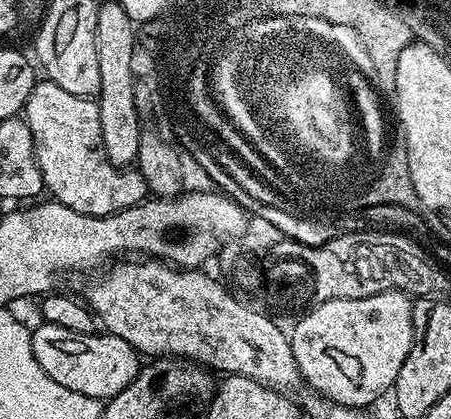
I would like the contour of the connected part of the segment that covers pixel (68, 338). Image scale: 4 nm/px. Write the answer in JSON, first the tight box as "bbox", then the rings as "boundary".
{"bbox":[32,323,142,399],"boundary":[[[40,323],[32,329],[32,346],[38,367],[42,367],[54,383],[62,383],[62,387],[87,397],[107,399],[118,395],[118,391],[128,386],[142,368],[141,354],[132,349],[126,339],[113,337],[107,331],[79,333],[66,331],[66,327]]]}

